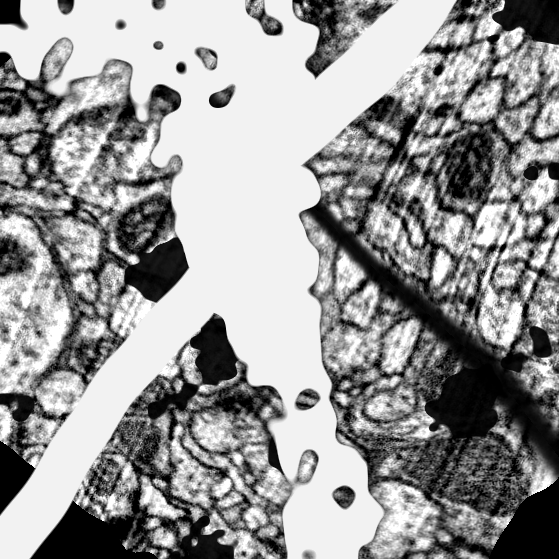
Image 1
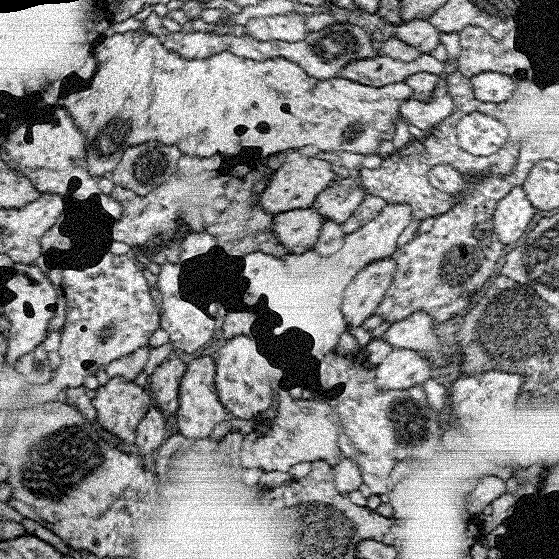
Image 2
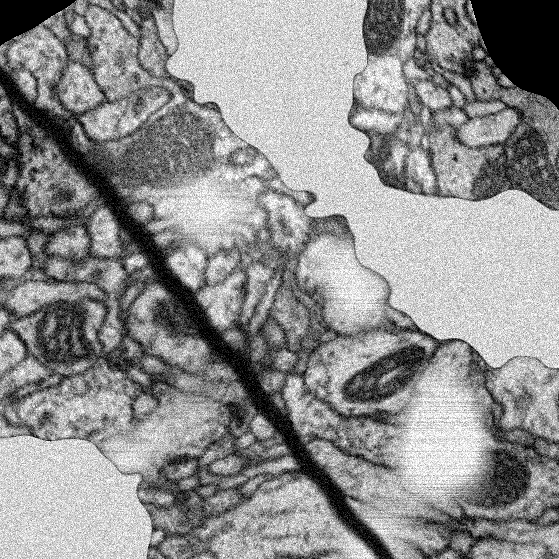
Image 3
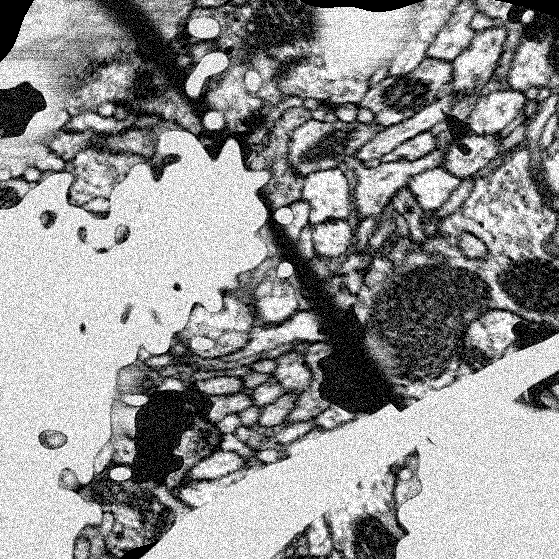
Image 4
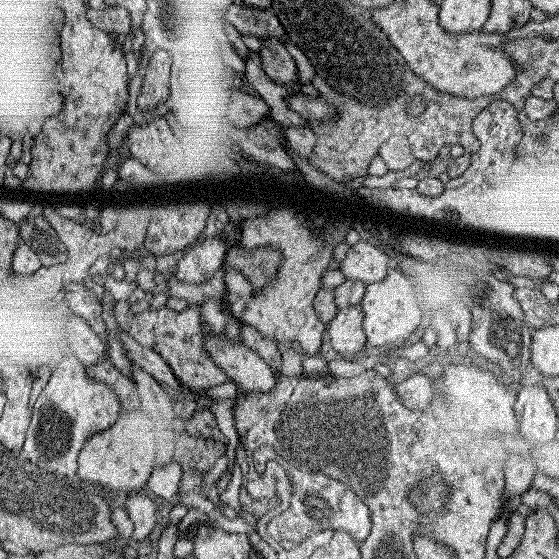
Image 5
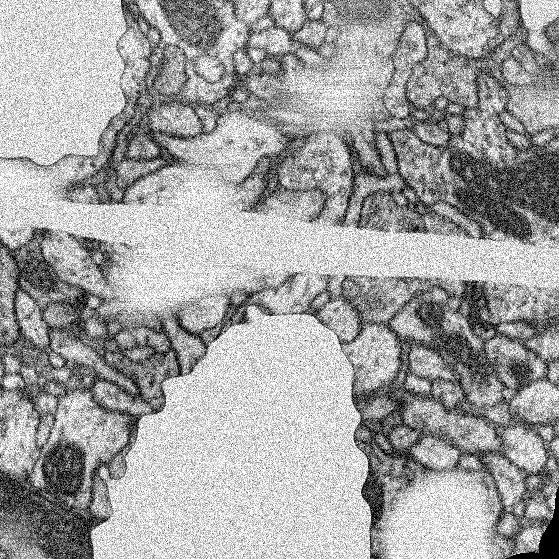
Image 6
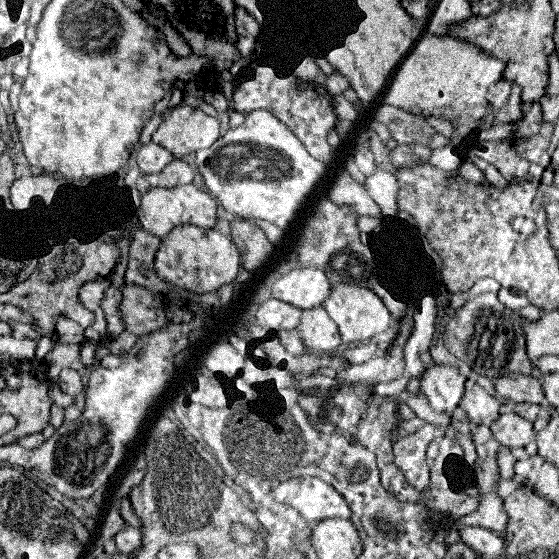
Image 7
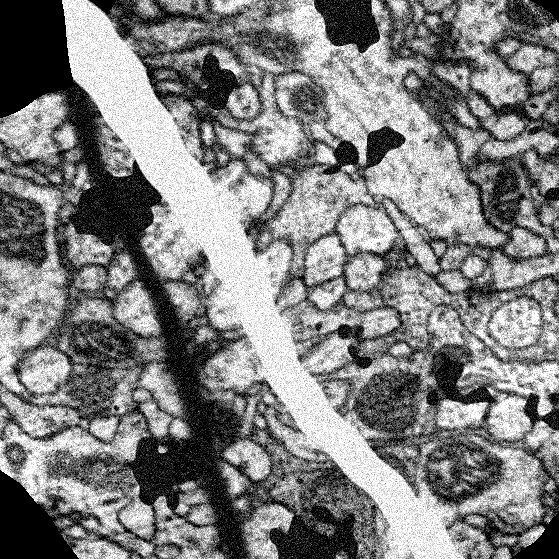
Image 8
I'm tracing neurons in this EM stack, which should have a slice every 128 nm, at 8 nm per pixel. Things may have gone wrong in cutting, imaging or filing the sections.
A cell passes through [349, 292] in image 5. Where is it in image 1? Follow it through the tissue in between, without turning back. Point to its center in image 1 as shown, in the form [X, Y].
[363, 307]

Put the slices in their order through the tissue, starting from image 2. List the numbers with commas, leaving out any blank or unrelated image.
2, 8, 1, 7, 3, 4, 6, 5

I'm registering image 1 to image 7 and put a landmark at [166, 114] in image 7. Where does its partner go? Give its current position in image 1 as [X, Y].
[56, 246]

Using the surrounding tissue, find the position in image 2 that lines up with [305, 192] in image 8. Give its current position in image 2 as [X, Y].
[221, 220]

